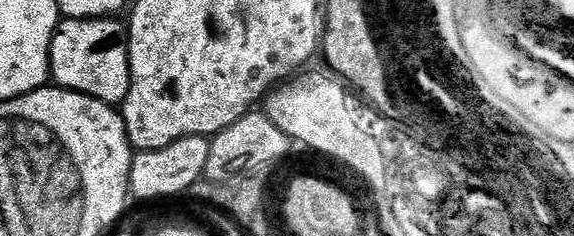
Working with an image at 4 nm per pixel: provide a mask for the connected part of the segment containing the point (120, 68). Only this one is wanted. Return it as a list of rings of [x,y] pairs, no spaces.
[[[117,16],[59,20],[50,48],[50,75],[55,86],[83,93],[105,105],[121,106],[130,86],[128,29]]]

